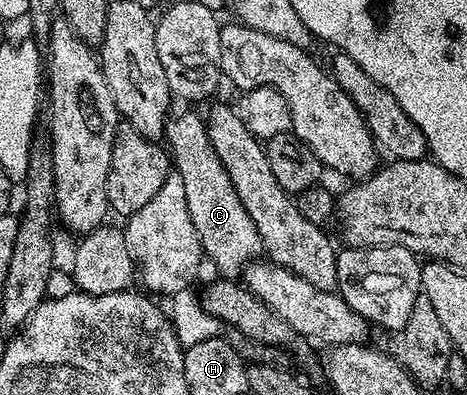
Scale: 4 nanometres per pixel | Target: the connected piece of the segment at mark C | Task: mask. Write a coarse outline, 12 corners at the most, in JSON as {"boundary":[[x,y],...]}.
{"boundary":[[173,101],[163,139],[204,258],[236,280],[265,246],[206,120]]}

